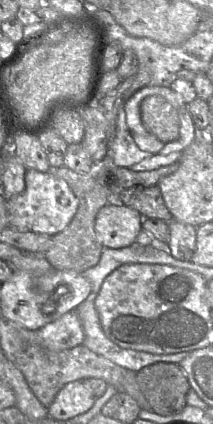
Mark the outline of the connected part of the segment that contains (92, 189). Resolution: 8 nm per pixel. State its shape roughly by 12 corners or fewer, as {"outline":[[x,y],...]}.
{"outline":[[63,165],[79,205],[44,257],[54,269],[82,273],[100,260],[95,232],[110,190],[94,173]]}

